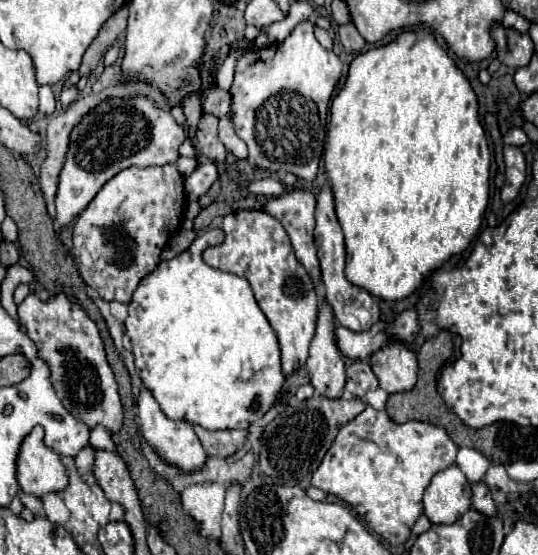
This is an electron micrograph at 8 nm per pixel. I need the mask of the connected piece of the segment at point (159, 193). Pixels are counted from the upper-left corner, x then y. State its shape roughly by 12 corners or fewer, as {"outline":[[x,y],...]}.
{"outline":[[176,164],[126,168],[74,224],[100,298],[128,304],[184,212]]}

